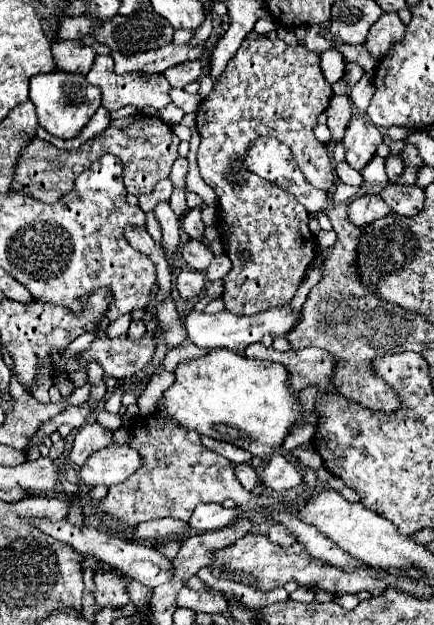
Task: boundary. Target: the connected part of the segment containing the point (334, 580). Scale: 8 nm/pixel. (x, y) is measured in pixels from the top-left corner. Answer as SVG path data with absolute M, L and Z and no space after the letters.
M248 533L242 539L238 539L232 547L216 551L216 557L212 561L212 573L220 577L220 569L226 565L228 571L250 571L256 577L254 587L260 591L270 591L276 587L282 587L288 581L296 581L302 587L310 589L324 589L328 593L340 595L340 593L360 593L370 591L372 595L380 595L386 589L386 583L382 581L382 575L386 569L374 569L374 567L356 567L354 571L344 571L340 567L332 567L312 555L306 553L302 543L294 543L290 547L278 547L274 545L266 535L260 533Z

